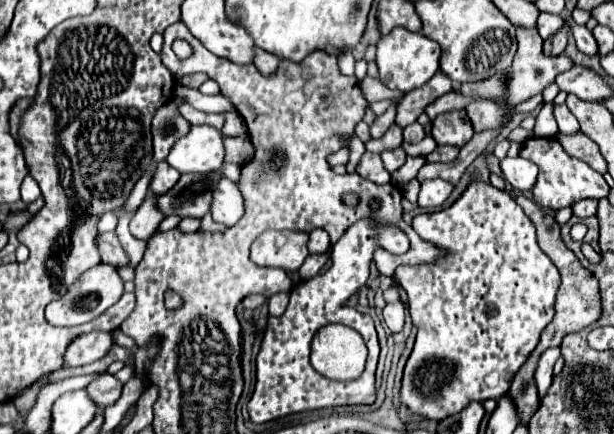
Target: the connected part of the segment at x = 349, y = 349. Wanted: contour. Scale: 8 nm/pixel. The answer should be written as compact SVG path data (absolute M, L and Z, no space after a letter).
M326 325L312 339L312 367L320 375L336 381L357 379L364 371L366 345L362 337L346 325Z

